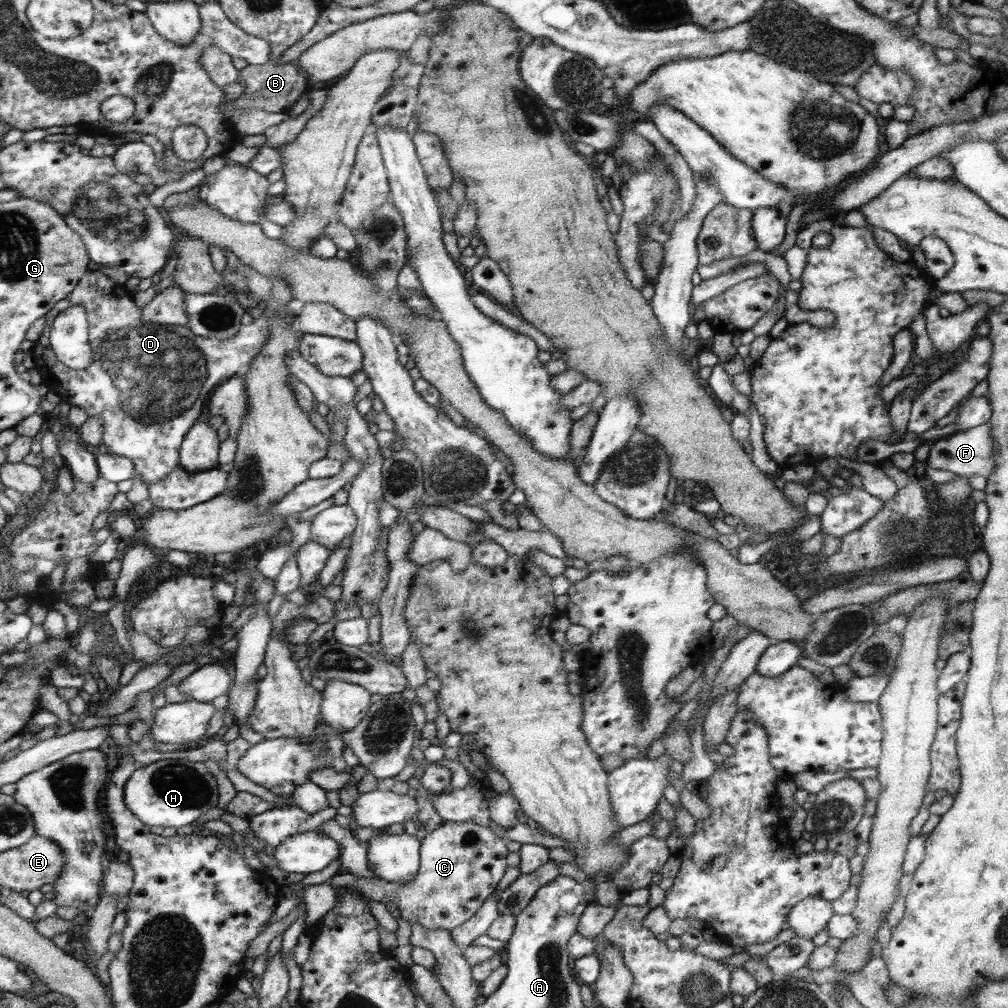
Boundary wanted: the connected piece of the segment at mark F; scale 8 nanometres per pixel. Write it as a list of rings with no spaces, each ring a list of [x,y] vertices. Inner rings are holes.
[[[982,424],[982,426],[974,427],[968,430],[958,431],[953,435],[943,438],[936,438],[931,441],[929,457],[926,462],[923,462],[918,471],[922,467],[932,467],[937,470],[948,470],[954,472],[960,477],[970,476],[985,476],[988,477],[993,473],[995,466],[995,458],[993,457],[993,450],[995,450],[995,442],[991,439],[990,424]]]

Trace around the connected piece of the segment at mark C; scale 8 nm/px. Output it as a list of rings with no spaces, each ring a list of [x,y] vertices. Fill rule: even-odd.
[[[444,821],[421,840],[421,868],[413,881],[391,885],[382,879],[344,872],[331,877],[329,882],[334,889],[357,888],[366,899],[384,905],[390,903],[393,890],[398,897],[394,903],[404,920],[414,920],[430,930],[452,931],[472,918],[496,890],[508,866],[506,856],[506,842],[494,836],[491,829],[476,822]]]

